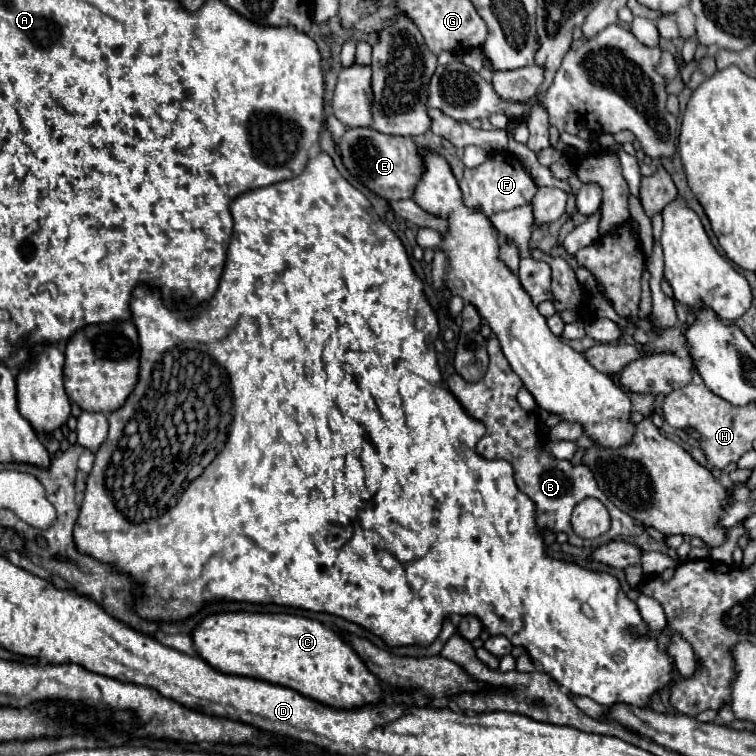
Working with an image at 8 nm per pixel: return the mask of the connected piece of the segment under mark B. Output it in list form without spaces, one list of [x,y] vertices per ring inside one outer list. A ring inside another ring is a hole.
[[[496,336],[488,338],[488,354],[490,354],[490,366],[488,366],[486,376],[480,382],[468,384],[458,374],[452,374],[446,384],[448,384],[448,390],[454,394],[454,398],[460,402],[460,406],[466,410],[466,414],[472,416],[474,420],[480,420],[486,426],[486,434],[476,444],[476,452],[482,458],[488,458],[488,460],[502,458],[512,464],[518,488],[536,506],[538,528],[552,530],[552,532],[568,532],[572,546],[586,546],[586,548],[596,548],[596,546],[602,546],[602,544],[616,540],[616,538],[642,534],[644,528],[640,524],[636,524],[628,514],[618,510],[606,498],[606,494],[602,494],[602,490],[598,490],[598,484],[596,484],[590,468],[586,468],[582,464],[572,466],[568,460],[556,460],[550,456],[550,452],[544,450],[544,442],[538,434],[538,416],[534,412],[522,410],[522,406],[518,404],[516,394],[522,388],[522,380],[510,368]],[[588,496],[598,498],[608,508],[610,518],[612,518],[610,530],[598,538],[592,538],[592,540],[576,536],[572,530],[572,524],[570,524],[570,516],[572,516],[574,506]]]

